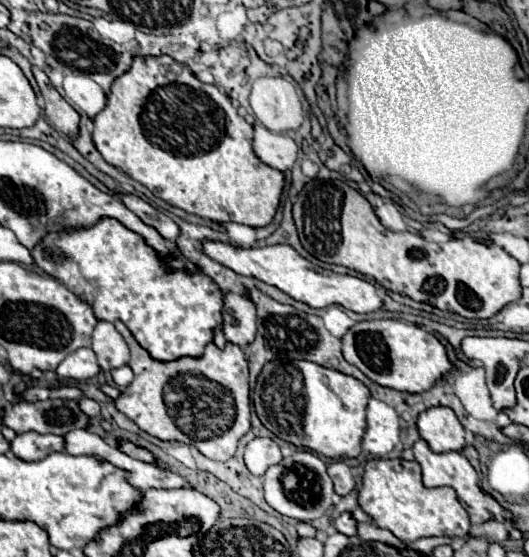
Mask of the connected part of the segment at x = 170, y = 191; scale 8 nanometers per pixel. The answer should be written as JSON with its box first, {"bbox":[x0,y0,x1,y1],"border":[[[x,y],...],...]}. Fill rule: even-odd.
{"bbox":[94,56,284,228],"border":[[[138,56],[132,68],[114,80],[106,108],[94,118],[94,142],[106,162],[122,168],[158,198],[200,218],[238,222],[252,228],[268,226],[280,206],[284,174],[258,160],[252,148],[254,126],[232,106],[230,98],[214,88],[214,96],[186,66],[170,56]]]}

